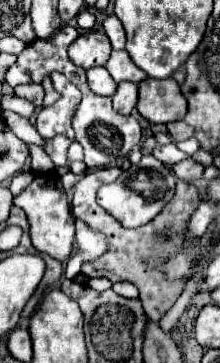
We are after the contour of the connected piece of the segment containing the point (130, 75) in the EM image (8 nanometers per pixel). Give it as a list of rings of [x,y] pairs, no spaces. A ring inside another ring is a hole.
[[[124,49],[122,51],[112,51],[112,57],[108,59],[106,69],[116,83],[122,83],[122,81],[140,83],[142,79],[146,79],[146,73],[134,65],[128,51],[124,51]]]

